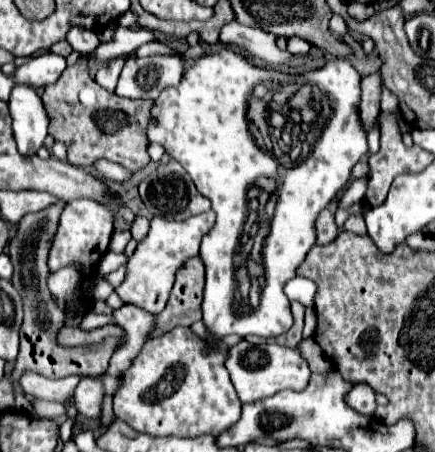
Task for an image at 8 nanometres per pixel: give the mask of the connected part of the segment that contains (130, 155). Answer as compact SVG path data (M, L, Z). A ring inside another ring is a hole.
M81 57L73 67L67 67L59 81L43 91L43 105L51 119L49 133L69 147L67 161L77 167L89 167L95 159L111 159L129 171L139 171L151 157L147 153L147 135L141 131L143 101L123 99L99 87L87 71L87 59Z

